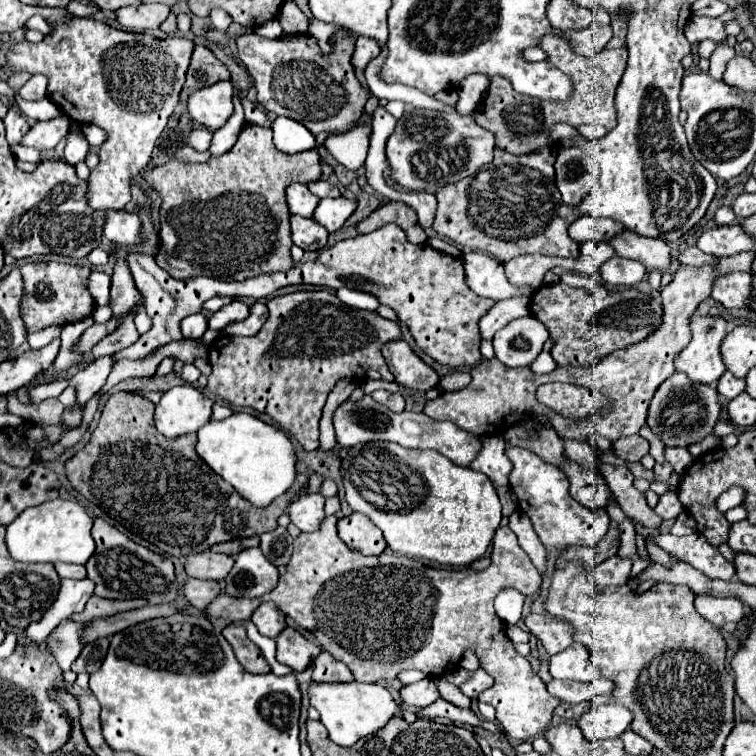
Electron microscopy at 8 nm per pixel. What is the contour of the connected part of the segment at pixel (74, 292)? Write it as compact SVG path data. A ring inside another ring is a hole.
M39 262L39 264L23 264L23 298L21 298L21 318L27 324L29 332L39 332L47 326L63 326L67 322L79 322L91 314L95 308L95 300L87 292L87 276L91 268L87 266L71 266L59 262Z

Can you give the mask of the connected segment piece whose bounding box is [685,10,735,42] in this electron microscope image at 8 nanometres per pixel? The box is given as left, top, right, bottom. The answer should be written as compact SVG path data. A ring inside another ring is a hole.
M729 10L727 14L719 16L719 18L701 18L701 16L691 16L685 28L685 36L687 40L705 40L711 38L715 42L721 42L727 34L723 30L723 24L727 20L735 18L735 10Z

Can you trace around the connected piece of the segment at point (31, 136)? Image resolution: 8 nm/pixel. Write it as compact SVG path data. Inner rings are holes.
M59 116L55 120L33 124L33 128L25 134L21 144L37 148L41 152L43 150L53 150L59 144L59 140L67 136L67 132L69 132L69 118Z

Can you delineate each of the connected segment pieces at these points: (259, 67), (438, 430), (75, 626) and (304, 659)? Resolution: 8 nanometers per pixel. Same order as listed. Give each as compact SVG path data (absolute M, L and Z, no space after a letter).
M341 28L333 38L335 46L325 54L319 48L317 38L309 34L275 40L261 38L255 32L239 36L239 58L255 82L257 102L277 116L287 116L305 124L313 134L329 132L339 136L349 132L361 118L369 92L355 78L355 70L351 70L351 54L357 40L355 34Z
M363 396L359 402L343 402L333 416L337 442L345 448L355 444L367 444L373 441L390 441L403 446L403 448L417 448L417 450L435 450L443 454L445 458L453 460L457 466L467 466L471 462L471 456L479 452L479 440L481 436L475 436L471 432L463 432L451 422L437 422L425 416L423 412L407 412L393 414L387 406L377 404L371 400L371 396Z
M73 618L63 620L47 638L47 650L55 656L61 670L69 670L83 650L85 642L81 642L81 634L85 630L85 622L77 622Z
M285 628L275 638L275 642L277 642L277 662L289 666L293 672L303 672L321 652L317 644L305 640L295 628Z

